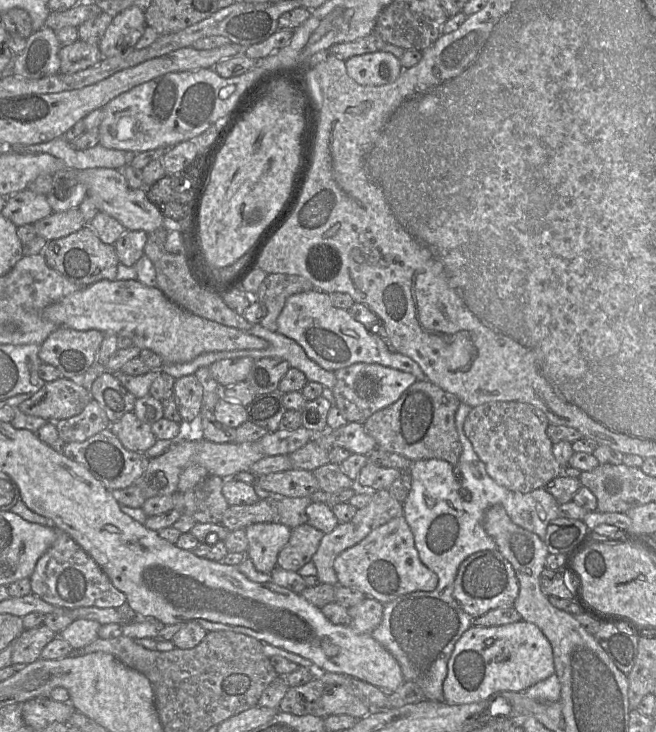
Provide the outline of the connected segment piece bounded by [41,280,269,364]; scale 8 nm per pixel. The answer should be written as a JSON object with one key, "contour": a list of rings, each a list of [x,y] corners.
{"contour":[[[100,280],[88,287],[65,296],[61,300],[45,307],[41,317],[58,327],[78,331],[98,330],[102,333],[114,333],[129,337],[141,350],[150,349],[160,355],[163,364],[186,363],[201,354],[217,351],[262,350],[269,342],[240,329],[228,327],[197,316],[169,300],[158,287],[148,287],[138,280]]]}

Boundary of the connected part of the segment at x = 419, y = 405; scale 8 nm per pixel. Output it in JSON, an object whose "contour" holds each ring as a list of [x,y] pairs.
{"contour":[[[417,380],[393,404],[376,411],[364,423],[377,448],[399,454],[412,462],[441,459],[457,465],[462,445],[455,425],[460,400],[429,380]]]}

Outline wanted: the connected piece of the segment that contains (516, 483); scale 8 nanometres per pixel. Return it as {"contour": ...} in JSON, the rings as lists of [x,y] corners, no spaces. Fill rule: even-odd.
{"contour":[[[495,401],[472,407],[464,422],[464,432],[492,479],[511,491],[528,493],[563,474],[552,451],[548,425],[547,417],[531,404]]]}

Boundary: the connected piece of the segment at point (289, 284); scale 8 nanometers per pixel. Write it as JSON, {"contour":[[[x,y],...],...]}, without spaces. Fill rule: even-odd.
{"contour":[[[286,273],[267,274],[257,293],[251,295],[254,300],[264,304],[267,314],[261,325],[272,332],[277,332],[277,319],[288,297],[293,294],[315,289],[306,278]]]}

